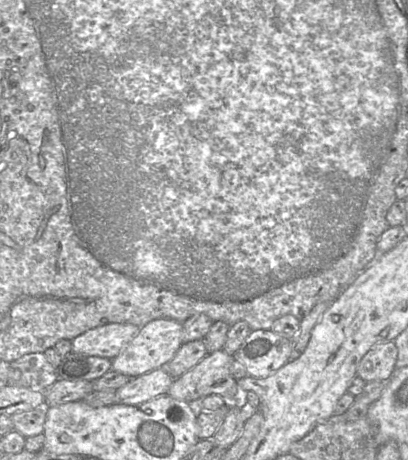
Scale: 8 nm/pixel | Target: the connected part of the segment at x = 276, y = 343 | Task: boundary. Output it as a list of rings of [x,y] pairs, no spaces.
[[[254,330],[245,339],[241,347],[233,355],[233,359],[246,368],[250,377],[266,378],[289,362],[291,340],[274,333],[272,330]]]

